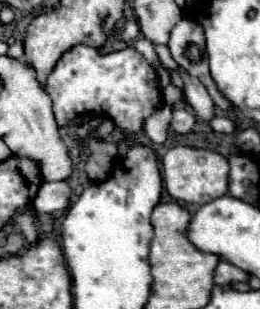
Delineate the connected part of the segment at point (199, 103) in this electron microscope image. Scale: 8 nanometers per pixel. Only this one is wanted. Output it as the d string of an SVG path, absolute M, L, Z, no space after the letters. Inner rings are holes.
M179 67L177 71L183 79L183 93L185 93L187 103L193 107L197 117L201 117L203 121L209 121L213 117L213 101L211 101L207 89L199 83L199 79L187 75L187 71L183 71L183 67Z

